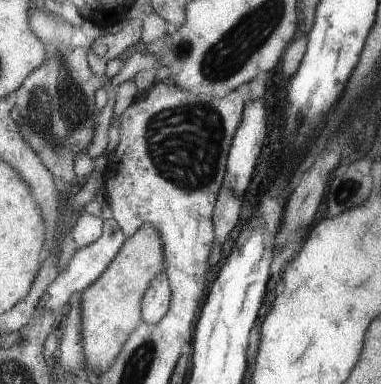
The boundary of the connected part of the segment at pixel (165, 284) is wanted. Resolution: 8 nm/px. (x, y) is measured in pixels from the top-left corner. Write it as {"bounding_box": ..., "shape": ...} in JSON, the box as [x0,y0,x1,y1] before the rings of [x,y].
{"bounding_box":[142,272,173,325],"shape":[[[167,272],[160,273],[145,294],[142,305],[143,319],[151,325],[158,324],[171,309],[173,292]]]}

